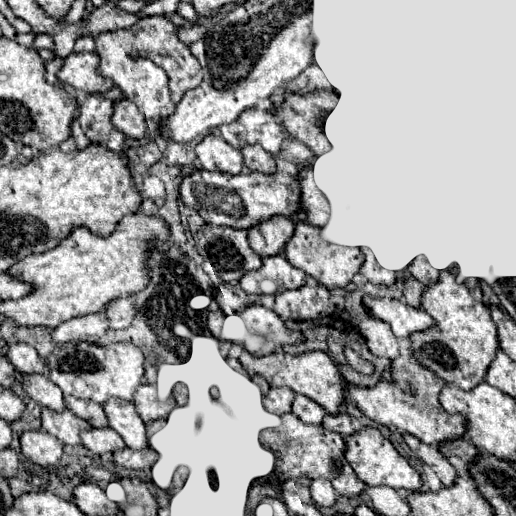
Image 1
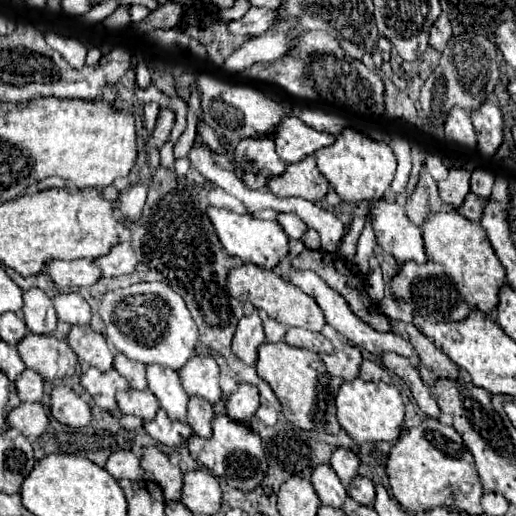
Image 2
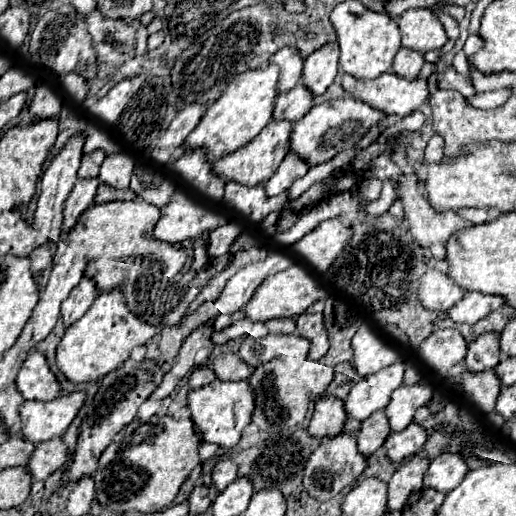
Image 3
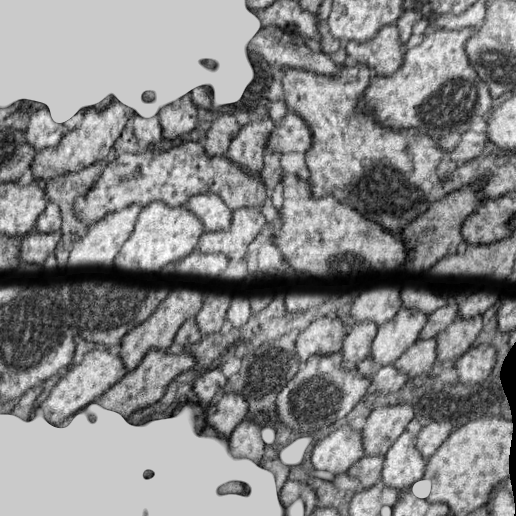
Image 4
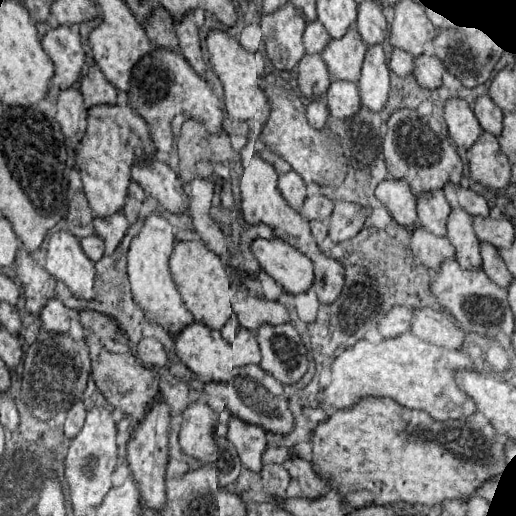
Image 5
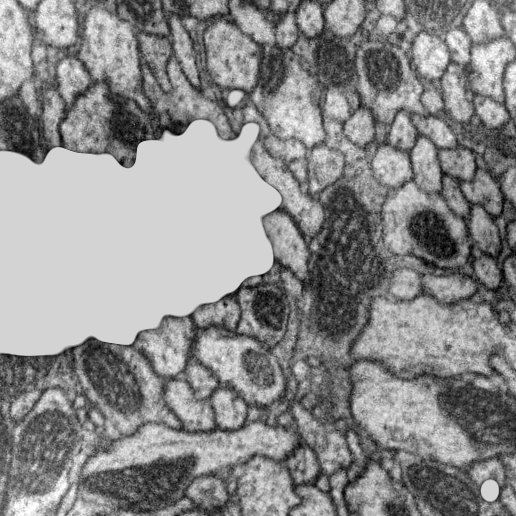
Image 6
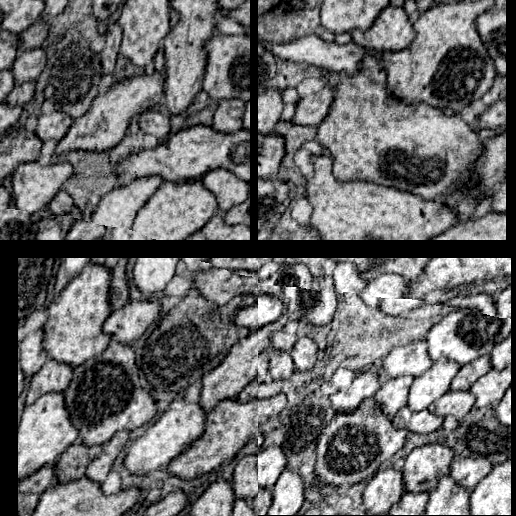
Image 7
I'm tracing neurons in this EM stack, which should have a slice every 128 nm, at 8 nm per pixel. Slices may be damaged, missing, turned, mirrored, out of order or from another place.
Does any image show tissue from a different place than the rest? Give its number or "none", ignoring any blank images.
none

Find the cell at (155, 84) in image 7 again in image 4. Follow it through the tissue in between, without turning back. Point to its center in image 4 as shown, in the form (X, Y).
(99, 131)

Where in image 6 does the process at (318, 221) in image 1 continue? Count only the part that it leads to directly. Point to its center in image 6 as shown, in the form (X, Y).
(167, 330)

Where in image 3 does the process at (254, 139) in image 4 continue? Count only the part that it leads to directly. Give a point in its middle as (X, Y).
(319, 70)

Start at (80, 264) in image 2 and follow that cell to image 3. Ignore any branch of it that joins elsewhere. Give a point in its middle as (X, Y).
(472, 308)

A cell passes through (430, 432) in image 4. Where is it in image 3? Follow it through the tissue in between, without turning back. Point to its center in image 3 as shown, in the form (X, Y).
(446, 473)

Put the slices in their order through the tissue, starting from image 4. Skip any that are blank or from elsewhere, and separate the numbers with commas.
4, 7, 5, 1, 6, 2, 3

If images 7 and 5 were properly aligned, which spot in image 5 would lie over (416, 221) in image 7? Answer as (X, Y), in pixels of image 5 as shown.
(427, 384)

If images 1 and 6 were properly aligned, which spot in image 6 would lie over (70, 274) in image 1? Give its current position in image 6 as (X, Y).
(413, 333)

